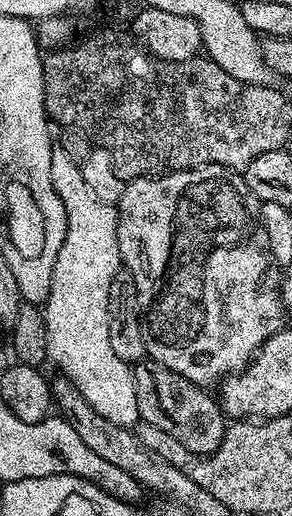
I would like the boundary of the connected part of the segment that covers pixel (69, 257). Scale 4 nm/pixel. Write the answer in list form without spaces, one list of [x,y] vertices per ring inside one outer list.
[[[52,147],[53,162],[51,177],[53,190],[57,190],[57,198],[61,198],[61,206],[67,211],[65,226],[65,242],[61,242],[61,250],[57,250],[57,262],[53,262],[53,282],[49,282],[49,298],[42,305],[47,331],[47,359],[60,368],[62,379],[68,380],[82,394],[85,402],[97,410],[109,422],[120,422],[121,416],[111,407],[120,404],[129,414],[135,412],[135,373],[132,365],[126,364],[109,343],[109,282],[113,282],[113,274],[121,270],[119,247],[117,246],[117,222],[119,214],[116,205],[101,202],[101,198],[93,198],[89,186],[85,186],[83,169],[65,150]]]

